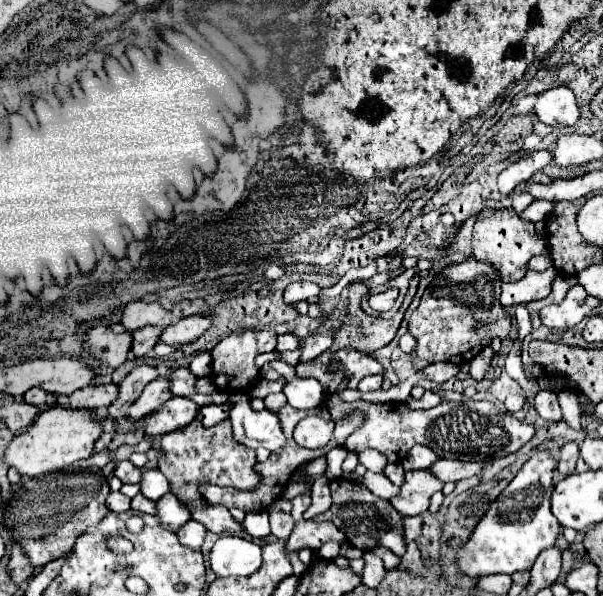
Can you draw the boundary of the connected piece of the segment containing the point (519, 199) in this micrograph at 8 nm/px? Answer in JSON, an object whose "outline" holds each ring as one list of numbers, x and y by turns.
{"outline":[[516,187,516,191,514,191,514,201,512,201,512,205,514,205,514,209,518,211,518,213,522,213,526,207,530,207,534,203,534,199,532,199,532,195,528,195,528,193,524,193,522,191,522,187]]}

